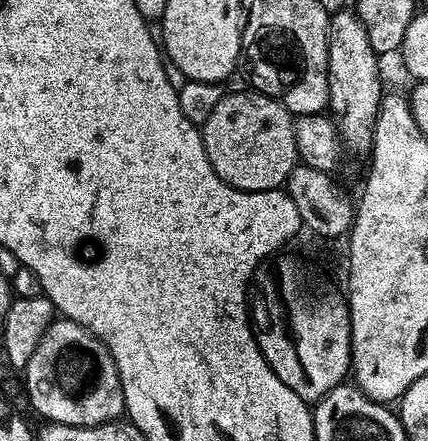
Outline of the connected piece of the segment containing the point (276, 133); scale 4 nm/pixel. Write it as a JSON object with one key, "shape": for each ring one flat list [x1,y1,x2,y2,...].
{"shape":[[256,90,248,91,233,92,230,96,229,93,222,95,215,110,211,110,207,122,200,125,199,131,207,158,215,174,219,174,223,182,244,192,266,192,272,188,281,188,290,172,299,164,293,134,295,117,285,109,285,105,277,96,264,96]]}

